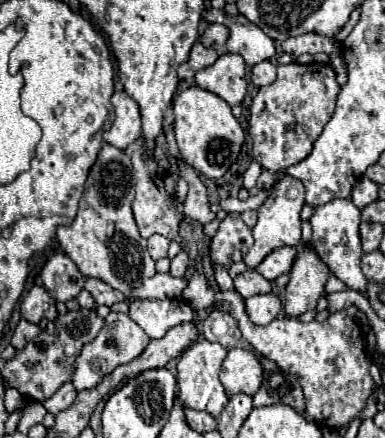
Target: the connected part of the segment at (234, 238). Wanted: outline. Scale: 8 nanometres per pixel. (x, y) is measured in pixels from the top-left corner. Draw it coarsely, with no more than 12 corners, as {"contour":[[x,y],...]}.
{"contour":[[239,213],[211,239],[211,261],[229,267],[253,245]]}

